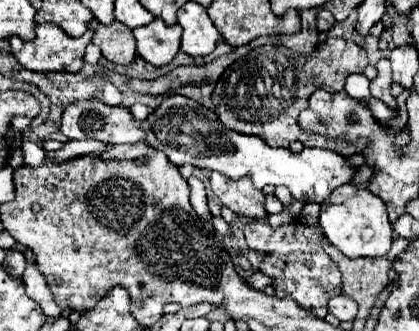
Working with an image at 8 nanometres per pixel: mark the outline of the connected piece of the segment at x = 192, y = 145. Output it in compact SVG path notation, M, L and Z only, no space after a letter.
M167 96L139 126L145 130L147 146L151 150L165 152L169 162L175 166L191 164L197 168L209 168L231 180L251 178L255 188L263 188L267 184L287 186L293 198L305 204L321 204L335 188L347 184L355 172L347 160L333 150L303 148L301 152L291 152L289 148L273 148L257 136L225 130L213 110L207 110L185 96Z

